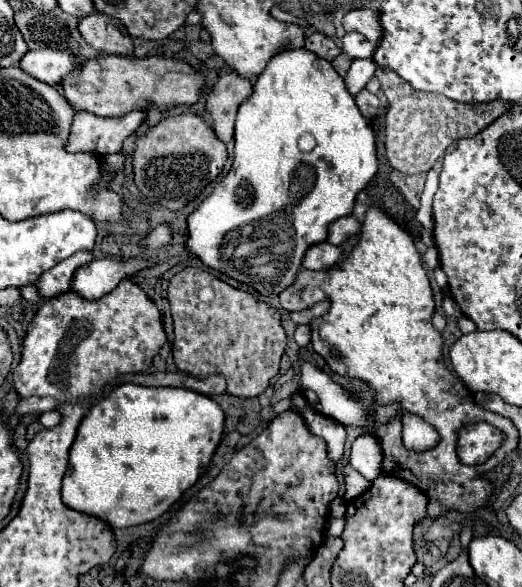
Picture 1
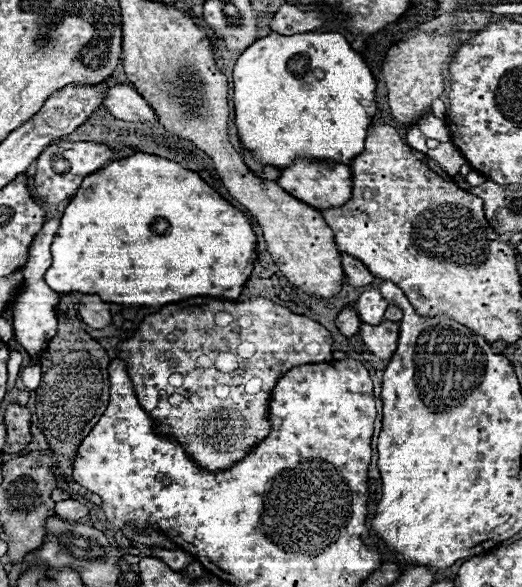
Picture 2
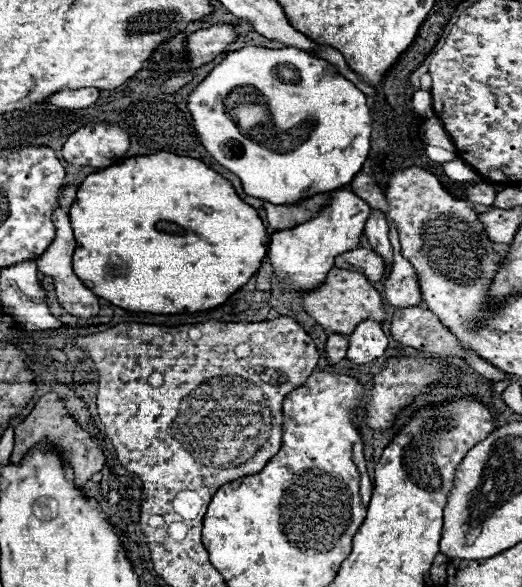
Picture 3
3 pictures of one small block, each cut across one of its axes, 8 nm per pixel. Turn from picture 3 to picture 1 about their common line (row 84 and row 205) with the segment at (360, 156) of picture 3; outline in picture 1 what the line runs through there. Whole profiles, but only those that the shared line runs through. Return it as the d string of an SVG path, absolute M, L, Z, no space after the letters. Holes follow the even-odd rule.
M300 48L300 50L292 50L292 52L282 52L278 56L274 56L266 70L258 76L258 80L254 82L254 92L252 96L240 106L238 116L236 116L236 134L234 134L234 164L230 168L230 172L222 178L222 182L218 182L212 190L212 194L208 198L204 198L196 210L188 216L188 238L186 238L186 250L190 254L194 254L196 258L202 260L202 264L234 278L236 282L248 284L250 288L254 288L258 294L262 296L276 296L282 290L286 290L288 286L294 284L296 274L302 266L302 258L306 254L306 248L326 242L328 238L328 224L332 224L332 220L344 218L352 214L356 196L360 190L364 190L374 174L378 172L378 160L376 160L376 146L374 146L374 132L368 124L368 120L360 114L352 94L346 90L344 80L338 76L338 72L332 68L332 64L328 60L318 58L316 54ZM302 134L312 134L316 138L316 148L310 152L300 152L298 150L298 138Z

